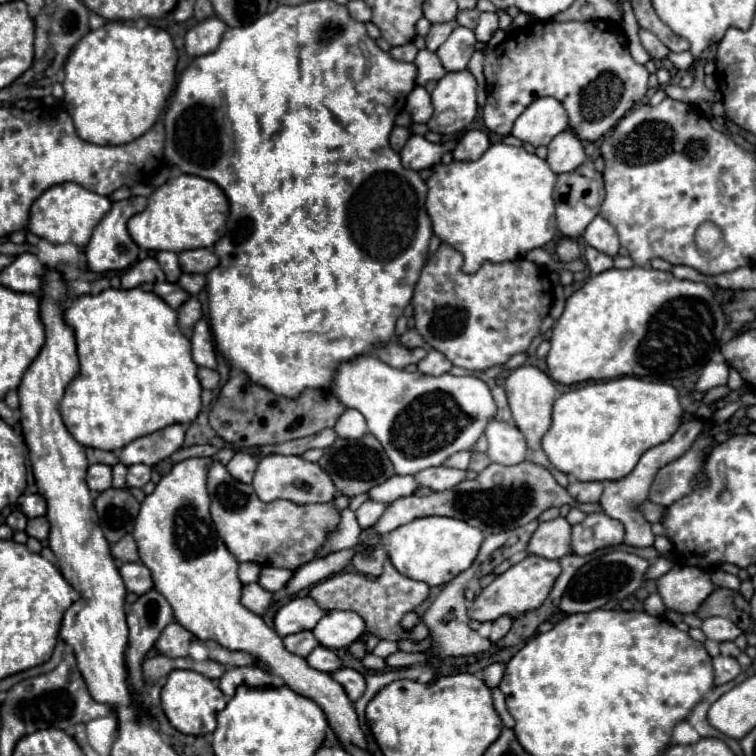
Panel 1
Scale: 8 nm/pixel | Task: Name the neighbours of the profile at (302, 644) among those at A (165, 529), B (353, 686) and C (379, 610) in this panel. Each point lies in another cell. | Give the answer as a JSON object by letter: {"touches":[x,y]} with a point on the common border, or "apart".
{"A":{"touches":[291,652]},"B":"apart","C":"apart"}

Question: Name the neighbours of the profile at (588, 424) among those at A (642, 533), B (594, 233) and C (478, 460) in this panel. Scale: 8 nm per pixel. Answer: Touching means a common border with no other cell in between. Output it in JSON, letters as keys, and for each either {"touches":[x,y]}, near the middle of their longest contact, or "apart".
{"A":{"touches":[643,454]},"B":"apart","C":"apart"}

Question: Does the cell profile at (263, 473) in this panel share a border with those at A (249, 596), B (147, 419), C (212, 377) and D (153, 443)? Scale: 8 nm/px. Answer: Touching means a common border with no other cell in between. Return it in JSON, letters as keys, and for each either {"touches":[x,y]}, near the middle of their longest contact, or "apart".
{"A":"apart","B":"apart","C":"apart","D":"apart"}

